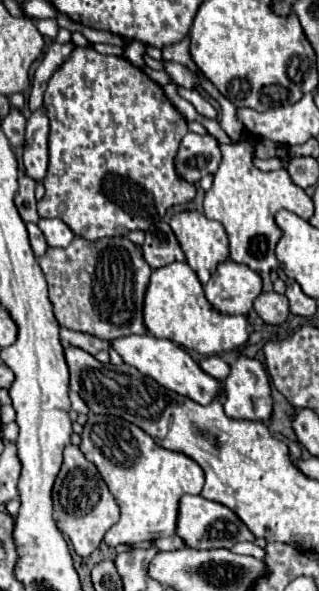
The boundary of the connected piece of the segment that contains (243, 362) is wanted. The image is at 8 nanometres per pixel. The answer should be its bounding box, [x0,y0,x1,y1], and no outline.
[223,355,273,423]

